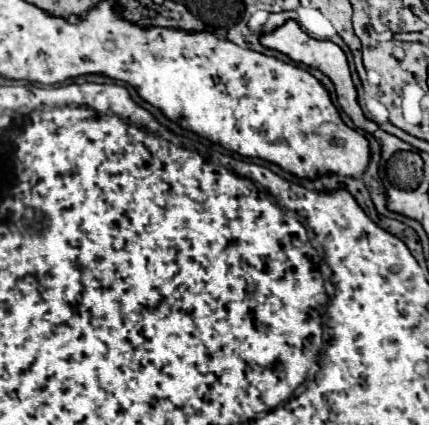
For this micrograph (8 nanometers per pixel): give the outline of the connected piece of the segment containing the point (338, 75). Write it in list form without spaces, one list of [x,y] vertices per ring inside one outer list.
[[[293,20],[285,22],[281,28],[277,28],[277,30],[271,32],[271,34],[263,34],[259,40],[261,40],[261,44],[263,44],[265,48],[283,52],[283,54],[289,56],[293,62],[301,62],[301,64],[305,64],[305,66],[317,68],[317,70],[321,70],[327,78],[331,78],[331,82],[335,84],[335,92],[337,92],[337,102],[339,102],[339,106],[341,106],[343,112],[353,120],[353,124],[355,124],[357,128],[361,128],[361,130],[373,134],[373,136],[381,142],[381,156],[383,156],[383,158],[391,158],[391,156],[393,156],[395,152],[399,152],[399,150],[413,150],[411,146],[407,146],[407,144],[401,142],[399,138],[395,138],[395,136],[383,132],[377,124],[373,124],[371,120],[367,120],[367,118],[363,116],[363,112],[361,112],[361,108],[359,108],[359,104],[357,104],[357,92],[355,92],[355,86],[353,86],[353,82],[351,82],[351,72],[349,72],[349,66],[347,66],[347,58],[345,58],[343,50],[341,50],[337,44],[333,44],[333,42],[329,42],[329,40],[315,40],[315,38],[307,36],[307,34],[299,28],[299,24],[293,22]]]

